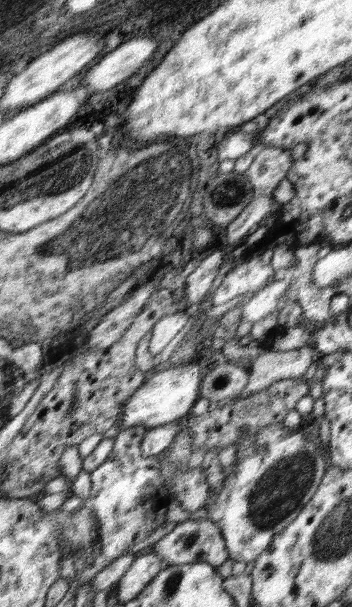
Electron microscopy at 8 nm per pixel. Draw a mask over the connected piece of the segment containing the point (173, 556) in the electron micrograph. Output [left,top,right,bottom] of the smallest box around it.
[152,515,230,568]

